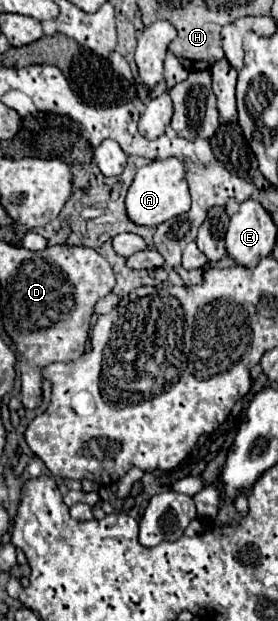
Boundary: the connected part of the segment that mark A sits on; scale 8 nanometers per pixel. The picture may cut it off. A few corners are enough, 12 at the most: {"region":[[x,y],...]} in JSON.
{"region":[[157,160],[137,170],[125,198],[139,226],[191,206],[183,164]]}

